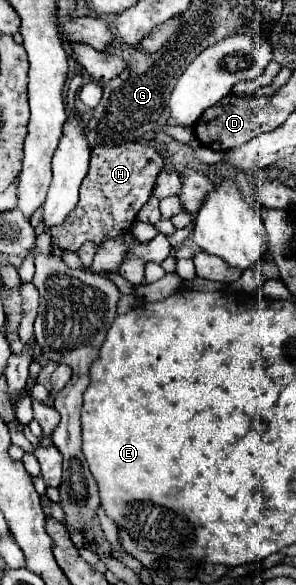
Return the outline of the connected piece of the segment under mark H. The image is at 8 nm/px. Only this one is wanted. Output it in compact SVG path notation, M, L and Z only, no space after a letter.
M130 142L122 146L96 144L92 148L90 172L80 186L80 200L72 216L56 228L50 228L52 240L62 248L76 252L86 240L100 246L108 238L116 238L132 228L138 210L152 196L154 182L164 166L162 156L148 144Z

